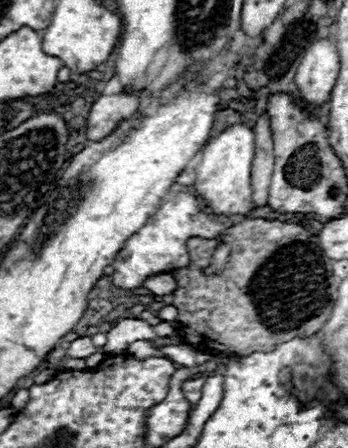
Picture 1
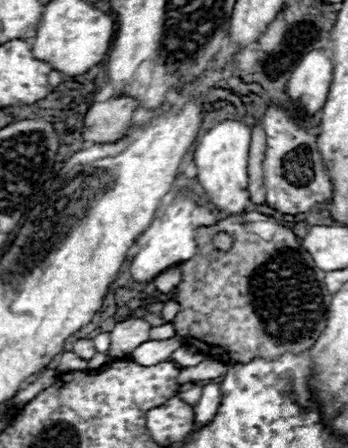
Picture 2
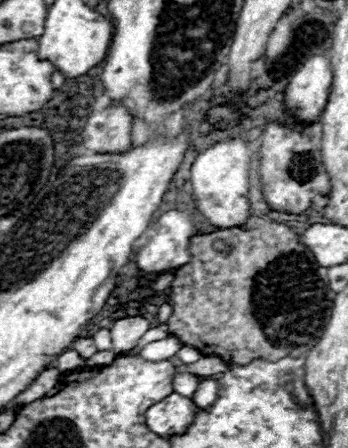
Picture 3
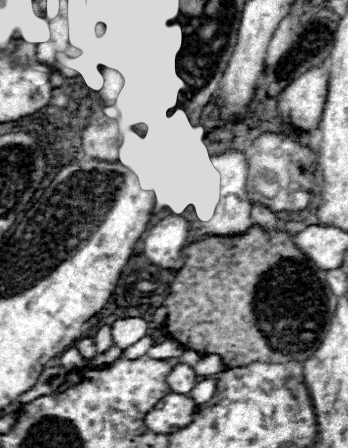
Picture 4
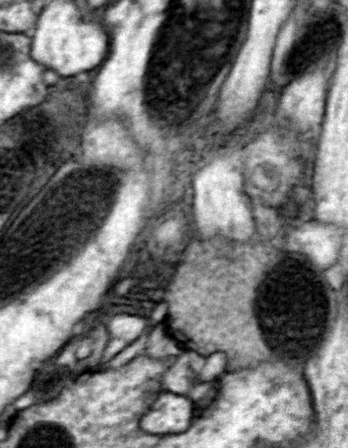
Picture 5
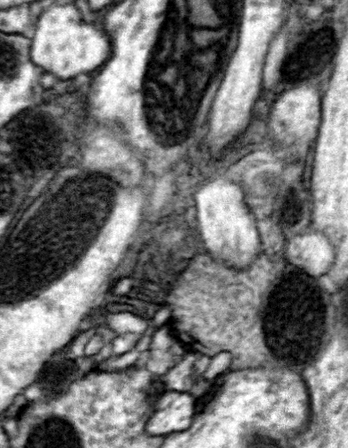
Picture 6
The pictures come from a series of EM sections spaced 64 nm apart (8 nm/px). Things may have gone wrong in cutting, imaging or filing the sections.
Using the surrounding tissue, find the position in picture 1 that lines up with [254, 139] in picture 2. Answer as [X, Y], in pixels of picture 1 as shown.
[259, 149]

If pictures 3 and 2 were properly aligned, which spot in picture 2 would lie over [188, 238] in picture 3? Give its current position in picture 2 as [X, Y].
[191, 232]

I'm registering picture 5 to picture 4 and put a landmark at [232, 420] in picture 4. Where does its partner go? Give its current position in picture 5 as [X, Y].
[234, 422]

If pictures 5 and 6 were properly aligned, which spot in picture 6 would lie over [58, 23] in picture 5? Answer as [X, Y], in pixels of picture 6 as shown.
[59, 24]

